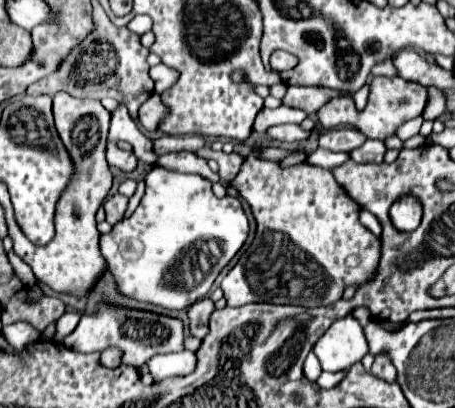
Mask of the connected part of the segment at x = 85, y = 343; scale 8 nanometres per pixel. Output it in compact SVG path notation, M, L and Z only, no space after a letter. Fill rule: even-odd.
M101 301L101 303L97 303L95 313L81 315L77 329L65 337L63 345L69 349L75 349L79 353L101 353L109 347L115 347L121 351L123 365L141 367L159 353L183 351L185 349L183 337L185 337L185 333L183 333L181 319L175 319L169 315L159 315L153 311L143 311L143 309L117 307L117 305L109 305L109 303Z

